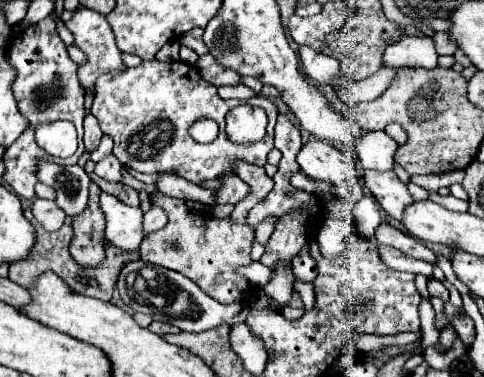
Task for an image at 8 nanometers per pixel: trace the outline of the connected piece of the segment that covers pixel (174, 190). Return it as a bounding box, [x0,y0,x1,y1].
[156,176,216,206]

